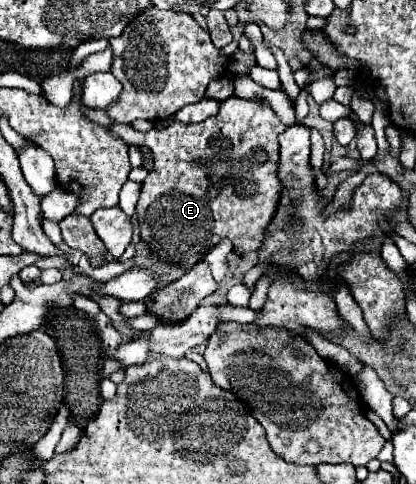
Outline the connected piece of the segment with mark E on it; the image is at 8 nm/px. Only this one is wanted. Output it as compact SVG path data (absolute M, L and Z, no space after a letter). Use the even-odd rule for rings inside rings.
M230 96L220 104L216 116L198 124L182 124L174 120L166 128L152 128L147 132L134 130L126 124L112 124L110 130L120 136L128 146L148 146L152 150L154 168L142 184L136 212L140 218L140 236L150 244L150 250L166 262L194 266L202 256L216 246L222 238L232 240L233 249L244 256L262 246L266 224L274 218L274 208L280 200L282 182L278 180L278 134L288 128L264 100L248 100ZM248 168L252 174L248 188L238 188L236 172Z

